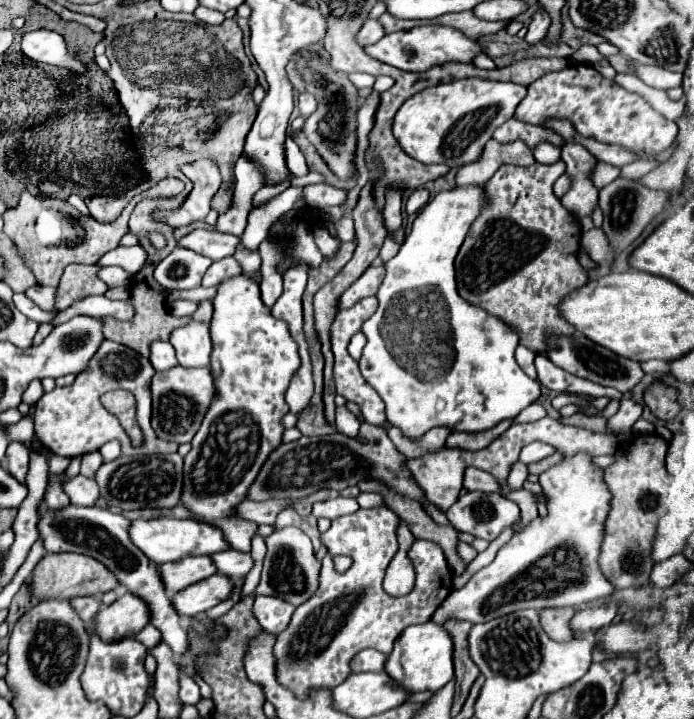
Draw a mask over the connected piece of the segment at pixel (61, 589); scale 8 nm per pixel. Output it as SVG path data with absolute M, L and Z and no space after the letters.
M46 554L36 568L32 570L32 578L28 582L30 594L36 596L38 600L50 600L56 596L64 598L74 598L74 596L92 596L92 594L102 594L108 590L118 588L116 578L112 572L100 564L98 560L84 556L84 554Z

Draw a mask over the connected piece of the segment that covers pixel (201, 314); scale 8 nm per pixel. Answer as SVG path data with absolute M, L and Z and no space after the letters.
M204 300L198 306L198 309L192 315L194 320L199 322L210 322L213 314L212 302L209 300Z

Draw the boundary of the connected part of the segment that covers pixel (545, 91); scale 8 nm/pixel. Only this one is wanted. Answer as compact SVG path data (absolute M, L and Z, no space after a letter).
M572 64L532 82L526 98L516 108L514 118L540 128L542 118L570 120L576 132L584 138L594 138L604 144L618 144L632 150L650 150L654 154L666 150L678 134L676 122L670 122L654 112L640 94L628 92L612 80L602 78L592 66L586 64Z

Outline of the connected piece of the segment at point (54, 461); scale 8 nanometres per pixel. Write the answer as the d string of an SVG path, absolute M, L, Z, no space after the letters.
M51 453L48 457L48 463L49 463L48 475L54 476L63 473L67 469L70 463L70 459Z

